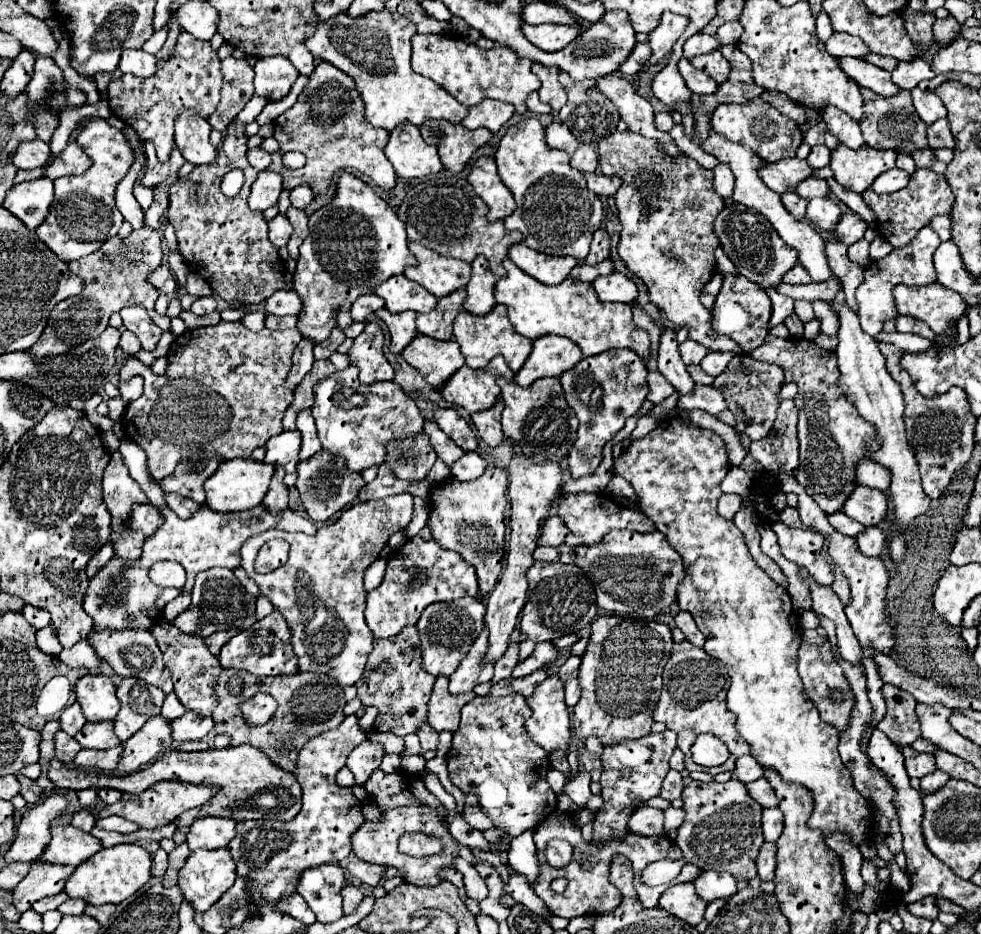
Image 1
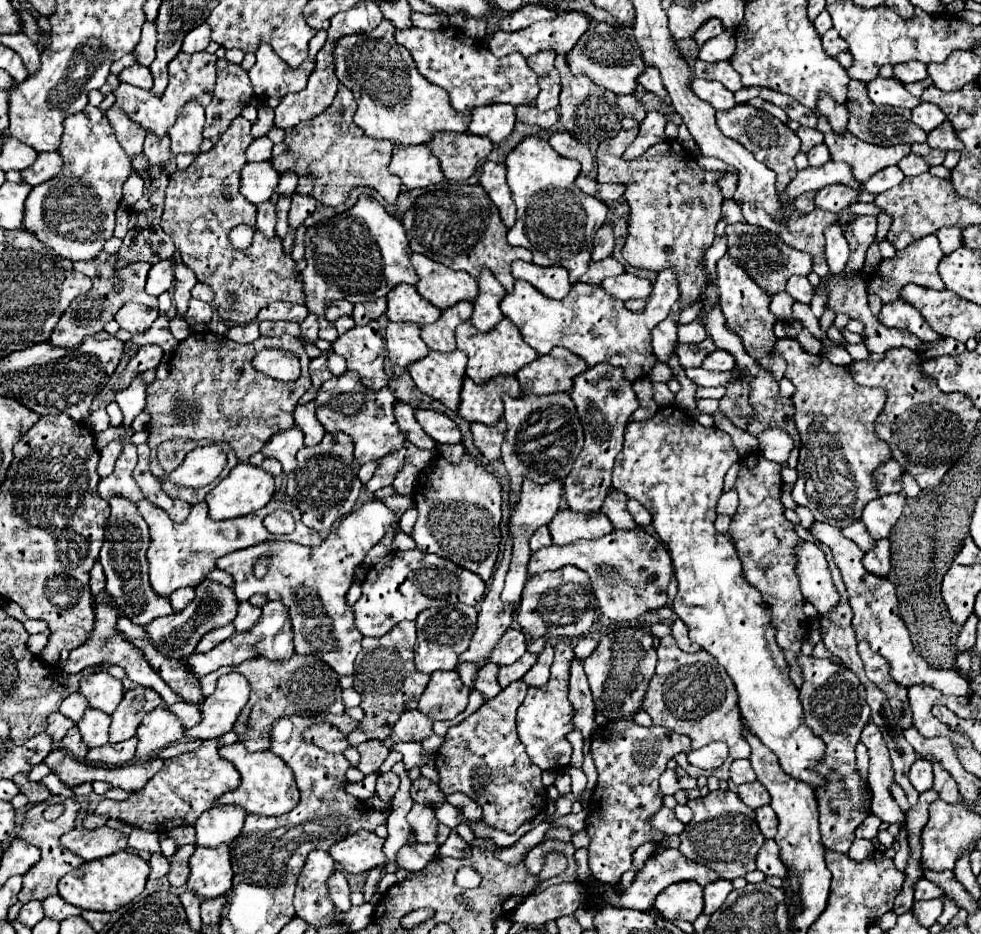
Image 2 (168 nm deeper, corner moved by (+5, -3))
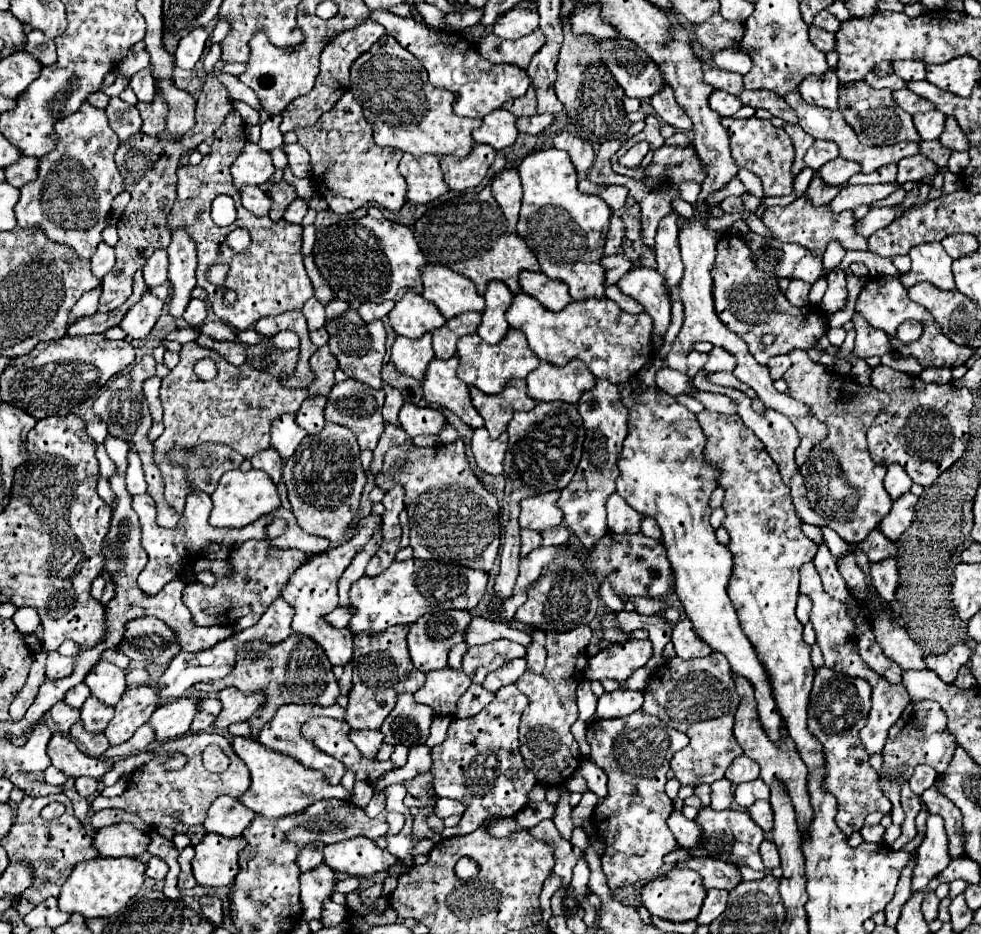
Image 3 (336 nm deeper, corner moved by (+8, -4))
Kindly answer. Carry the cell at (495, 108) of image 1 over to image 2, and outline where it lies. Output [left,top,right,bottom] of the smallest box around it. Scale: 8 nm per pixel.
[468,103,516,143]

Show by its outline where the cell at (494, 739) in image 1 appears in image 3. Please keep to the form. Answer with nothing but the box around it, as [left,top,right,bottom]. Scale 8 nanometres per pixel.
[431,684,537,838]

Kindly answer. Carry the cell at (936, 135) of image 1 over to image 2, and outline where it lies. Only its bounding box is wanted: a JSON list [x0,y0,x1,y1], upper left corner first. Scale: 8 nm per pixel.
[928,121,962,151]

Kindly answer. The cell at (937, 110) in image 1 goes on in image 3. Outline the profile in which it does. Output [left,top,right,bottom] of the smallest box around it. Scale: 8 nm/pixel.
[913,110,945,140]

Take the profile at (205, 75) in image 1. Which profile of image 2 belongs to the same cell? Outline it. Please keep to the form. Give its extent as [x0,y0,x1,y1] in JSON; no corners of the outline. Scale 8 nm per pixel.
[114,51,216,139]

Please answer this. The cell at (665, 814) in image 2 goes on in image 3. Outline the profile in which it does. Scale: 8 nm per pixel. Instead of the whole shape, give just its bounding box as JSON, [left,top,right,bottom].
[667,812,703,848]

